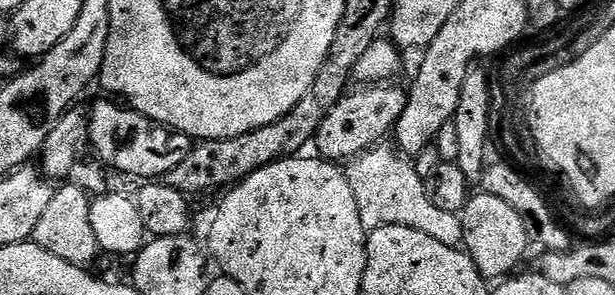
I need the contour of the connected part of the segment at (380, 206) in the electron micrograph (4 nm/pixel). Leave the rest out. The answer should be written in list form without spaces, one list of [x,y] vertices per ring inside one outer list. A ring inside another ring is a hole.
[[[373,146],[346,164],[346,175],[350,190],[354,190],[354,202],[358,202],[358,214],[365,230],[382,226],[410,226],[430,234],[430,238],[442,242],[442,246],[460,248],[464,242],[464,231],[460,216],[450,210],[434,206],[426,194],[424,180],[418,174],[415,163],[395,147]]]

